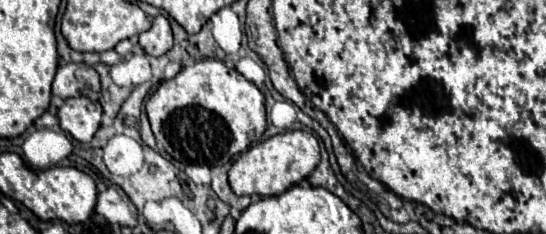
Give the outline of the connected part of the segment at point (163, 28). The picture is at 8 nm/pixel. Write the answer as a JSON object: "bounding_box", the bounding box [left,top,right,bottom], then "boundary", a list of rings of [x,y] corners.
{"bounding_box":[140,16,174,56],"boundary":[[[156,16],[152,20],[152,28],[140,34],[140,46],[150,56],[162,56],[174,46],[172,28],[166,16]]]}

